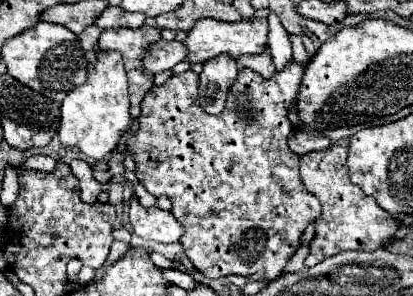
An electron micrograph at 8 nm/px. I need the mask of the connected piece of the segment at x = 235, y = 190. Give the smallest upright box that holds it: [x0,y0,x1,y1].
[125,62,321,280]

